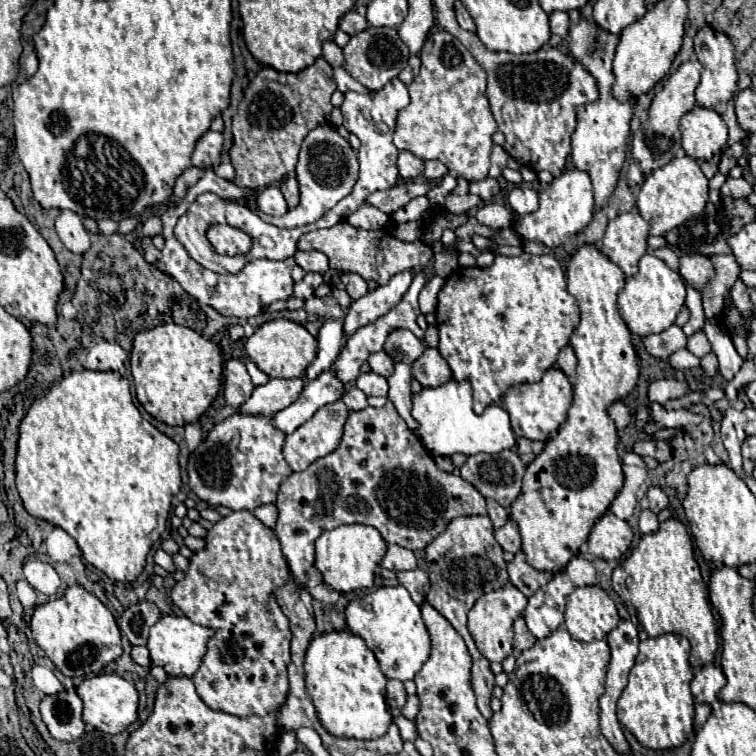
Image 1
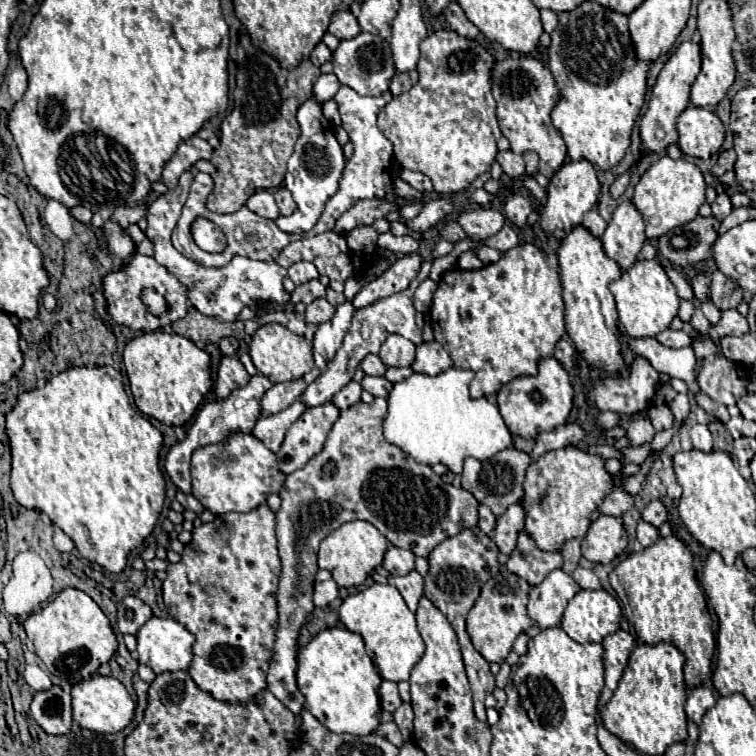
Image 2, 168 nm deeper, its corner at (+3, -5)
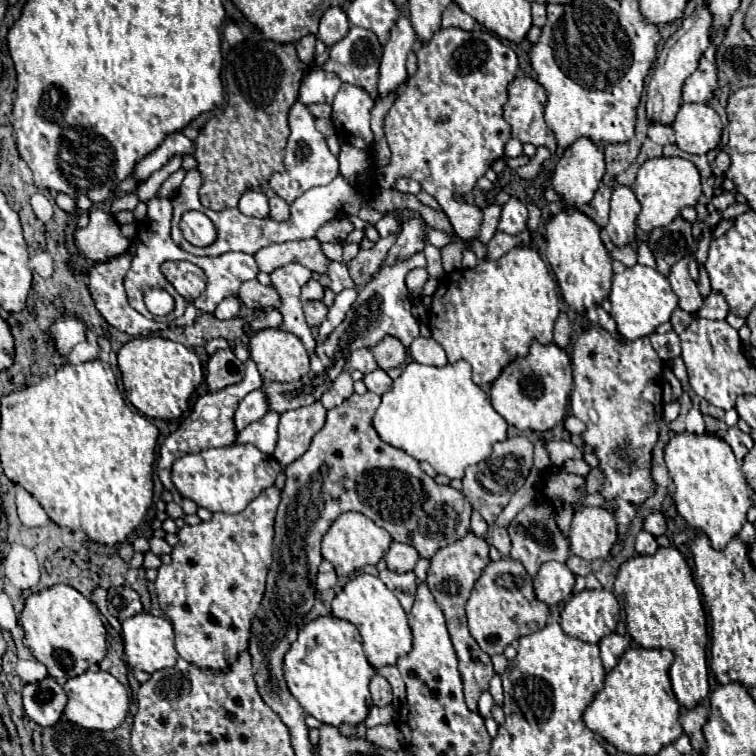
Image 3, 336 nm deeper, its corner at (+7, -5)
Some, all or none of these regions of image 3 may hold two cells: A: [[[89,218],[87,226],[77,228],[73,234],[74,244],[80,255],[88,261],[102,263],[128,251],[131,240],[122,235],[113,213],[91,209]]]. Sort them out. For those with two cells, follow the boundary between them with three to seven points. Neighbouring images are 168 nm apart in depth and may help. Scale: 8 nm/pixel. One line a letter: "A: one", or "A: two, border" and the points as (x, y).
A: one

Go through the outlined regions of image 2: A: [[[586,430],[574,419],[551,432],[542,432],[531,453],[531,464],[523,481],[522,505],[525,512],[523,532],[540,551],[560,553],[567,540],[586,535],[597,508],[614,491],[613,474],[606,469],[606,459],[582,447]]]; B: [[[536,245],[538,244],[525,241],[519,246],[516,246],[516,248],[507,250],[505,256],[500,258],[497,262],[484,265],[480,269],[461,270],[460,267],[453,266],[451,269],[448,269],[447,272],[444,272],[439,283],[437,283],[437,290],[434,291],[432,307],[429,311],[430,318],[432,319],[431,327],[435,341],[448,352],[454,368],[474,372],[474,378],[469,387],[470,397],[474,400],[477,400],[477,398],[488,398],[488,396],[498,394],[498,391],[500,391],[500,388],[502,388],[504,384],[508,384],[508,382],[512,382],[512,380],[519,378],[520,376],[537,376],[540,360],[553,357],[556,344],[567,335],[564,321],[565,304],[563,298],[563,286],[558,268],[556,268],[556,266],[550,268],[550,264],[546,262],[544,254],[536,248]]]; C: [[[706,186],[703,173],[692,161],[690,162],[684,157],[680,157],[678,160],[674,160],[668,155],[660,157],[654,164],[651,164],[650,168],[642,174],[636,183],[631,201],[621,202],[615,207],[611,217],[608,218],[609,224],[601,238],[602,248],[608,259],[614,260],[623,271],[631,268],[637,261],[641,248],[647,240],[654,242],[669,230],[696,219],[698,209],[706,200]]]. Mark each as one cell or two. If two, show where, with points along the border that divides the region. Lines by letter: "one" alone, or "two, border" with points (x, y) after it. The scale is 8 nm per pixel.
A: two, border (581, 446), (579, 444), (569, 444), (561, 448), (550, 449), (531, 461)
B: one
C: two, border (631, 200), (643, 219), (644, 235), (648, 239)

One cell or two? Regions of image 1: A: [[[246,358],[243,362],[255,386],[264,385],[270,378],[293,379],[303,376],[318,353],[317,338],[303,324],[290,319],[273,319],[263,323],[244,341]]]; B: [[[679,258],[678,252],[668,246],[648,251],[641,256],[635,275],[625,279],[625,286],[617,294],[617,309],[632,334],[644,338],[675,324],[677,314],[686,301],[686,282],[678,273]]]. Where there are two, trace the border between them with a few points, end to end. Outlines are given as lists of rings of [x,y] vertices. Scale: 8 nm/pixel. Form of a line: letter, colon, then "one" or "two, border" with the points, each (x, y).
A: two, border (248, 358), (259, 367), (270, 377)
B: two, border (651, 253), (664, 262), (677, 272)

